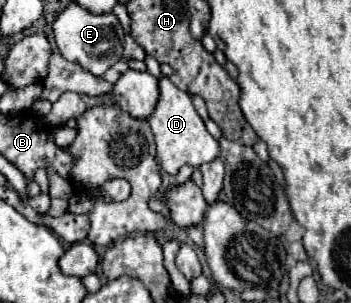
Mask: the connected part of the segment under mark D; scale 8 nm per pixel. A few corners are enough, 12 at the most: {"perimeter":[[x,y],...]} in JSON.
{"perimeter":[[159,76],[147,122],[167,174],[199,168],[219,144],[191,96]]}

